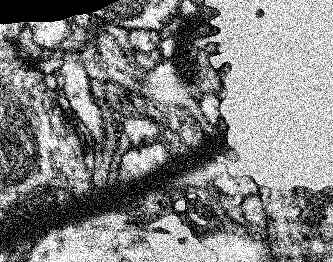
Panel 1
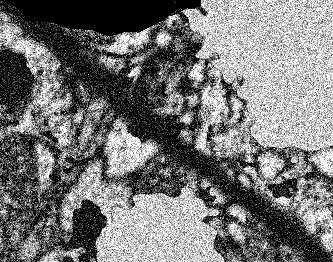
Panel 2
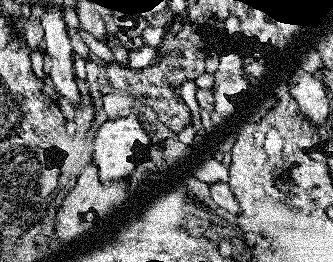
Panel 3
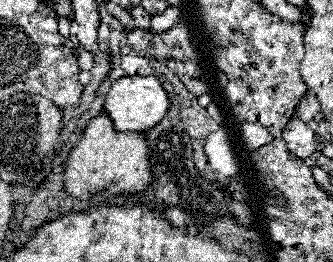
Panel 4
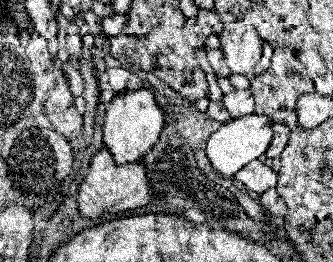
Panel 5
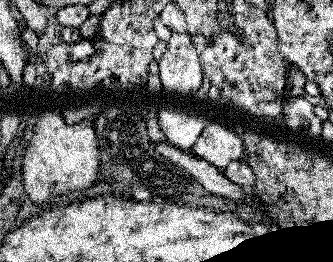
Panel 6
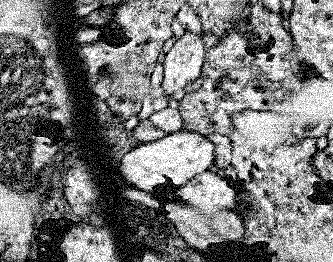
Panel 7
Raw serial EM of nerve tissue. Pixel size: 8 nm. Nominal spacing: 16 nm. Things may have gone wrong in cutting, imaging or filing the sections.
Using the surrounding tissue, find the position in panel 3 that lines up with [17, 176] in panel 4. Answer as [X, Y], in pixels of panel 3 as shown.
[11, 216]

